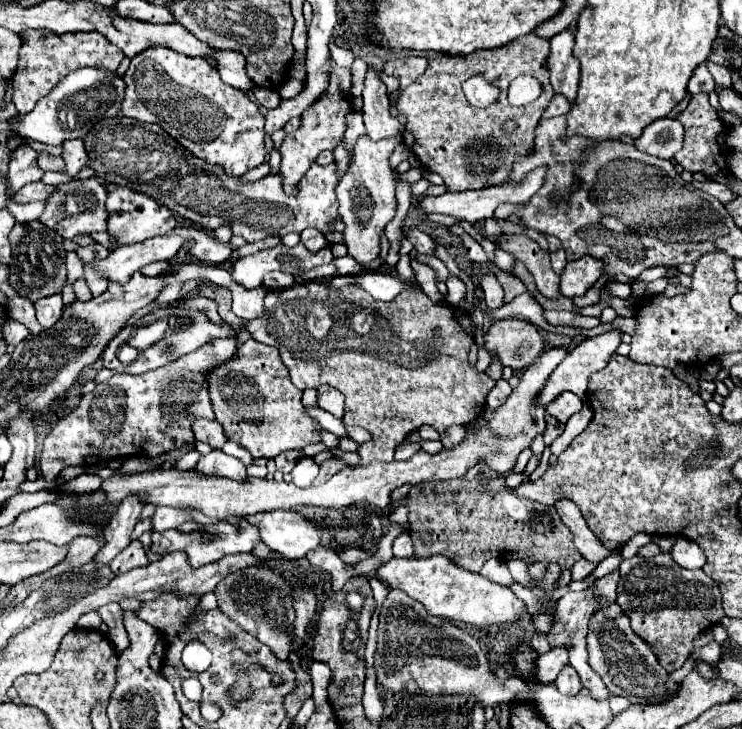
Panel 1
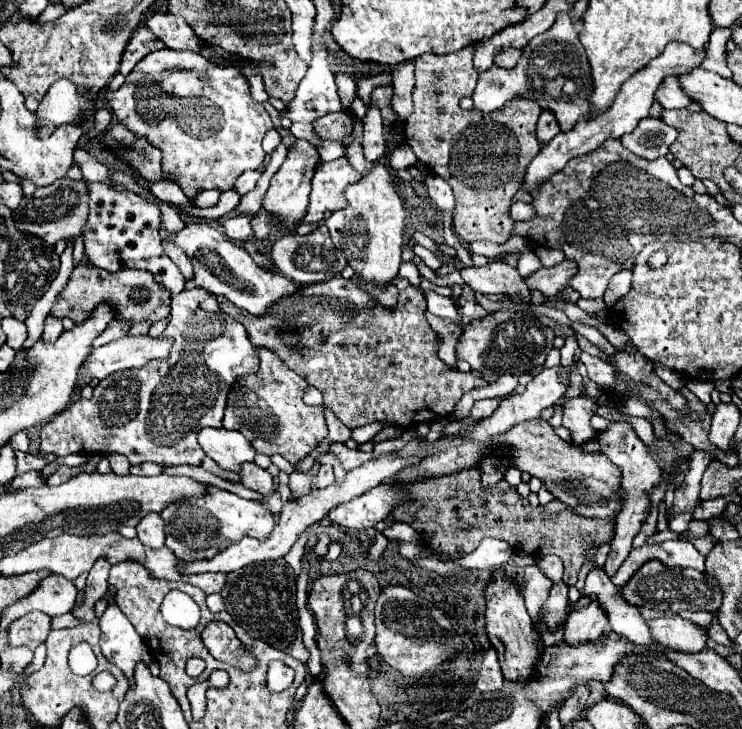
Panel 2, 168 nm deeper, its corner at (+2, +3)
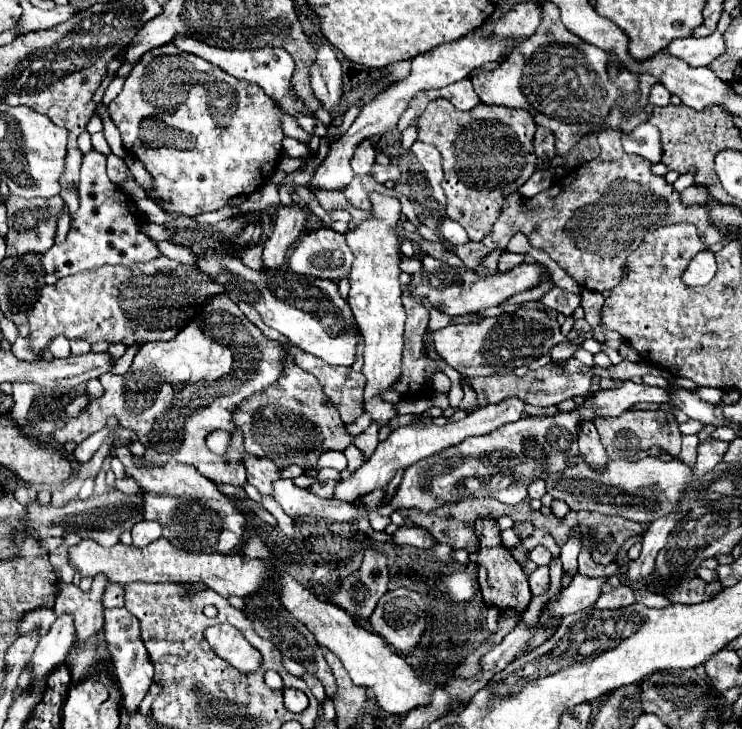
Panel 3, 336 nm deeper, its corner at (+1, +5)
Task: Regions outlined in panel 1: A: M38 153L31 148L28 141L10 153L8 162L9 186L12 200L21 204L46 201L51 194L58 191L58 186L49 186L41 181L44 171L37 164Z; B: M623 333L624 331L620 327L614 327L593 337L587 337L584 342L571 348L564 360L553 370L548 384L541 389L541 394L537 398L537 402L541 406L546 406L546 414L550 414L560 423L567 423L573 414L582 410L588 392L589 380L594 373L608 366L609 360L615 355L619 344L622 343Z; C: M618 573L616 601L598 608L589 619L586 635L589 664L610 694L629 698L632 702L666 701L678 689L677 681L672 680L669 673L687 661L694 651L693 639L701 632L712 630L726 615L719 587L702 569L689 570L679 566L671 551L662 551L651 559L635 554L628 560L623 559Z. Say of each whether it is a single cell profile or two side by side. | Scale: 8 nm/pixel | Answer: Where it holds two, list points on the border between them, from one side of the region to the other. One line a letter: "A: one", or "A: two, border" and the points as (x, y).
A: two, border (40, 180), (26, 183), (18, 192), (12, 195)
B: two, border (584, 399), (572, 391), (564, 390), (546, 406)
C: two, border (616, 601), (620, 610), (628, 619), (632, 631), (648, 647), (658, 663), (668, 673)

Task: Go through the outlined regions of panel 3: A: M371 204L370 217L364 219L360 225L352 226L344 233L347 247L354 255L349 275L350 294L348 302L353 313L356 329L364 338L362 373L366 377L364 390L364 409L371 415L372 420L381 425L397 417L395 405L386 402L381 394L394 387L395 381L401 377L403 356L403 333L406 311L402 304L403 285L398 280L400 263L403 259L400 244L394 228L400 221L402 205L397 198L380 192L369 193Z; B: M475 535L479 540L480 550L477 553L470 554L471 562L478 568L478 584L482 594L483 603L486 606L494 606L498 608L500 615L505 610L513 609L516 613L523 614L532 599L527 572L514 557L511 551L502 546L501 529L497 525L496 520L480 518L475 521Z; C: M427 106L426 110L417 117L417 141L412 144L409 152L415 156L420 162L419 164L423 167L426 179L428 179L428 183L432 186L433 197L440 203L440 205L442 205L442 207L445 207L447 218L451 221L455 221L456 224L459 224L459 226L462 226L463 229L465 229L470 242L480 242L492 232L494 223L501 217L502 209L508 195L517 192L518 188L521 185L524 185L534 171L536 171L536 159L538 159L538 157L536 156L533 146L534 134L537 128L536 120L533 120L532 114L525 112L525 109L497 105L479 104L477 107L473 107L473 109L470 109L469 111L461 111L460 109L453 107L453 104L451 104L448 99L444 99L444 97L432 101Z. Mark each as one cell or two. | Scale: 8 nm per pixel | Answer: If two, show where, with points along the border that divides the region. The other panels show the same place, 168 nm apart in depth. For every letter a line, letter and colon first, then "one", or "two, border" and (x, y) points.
A: one
B: one
C: two, border (417, 141), (431, 144), (440, 155), (443, 171), (440, 186), (446, 199), (445, 207)

